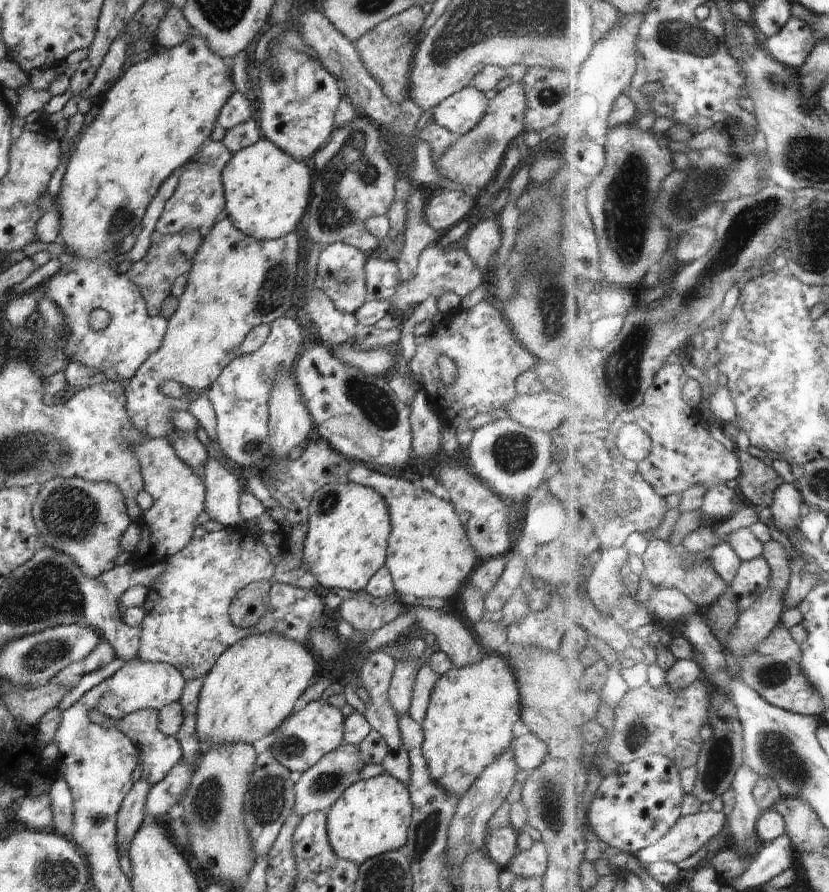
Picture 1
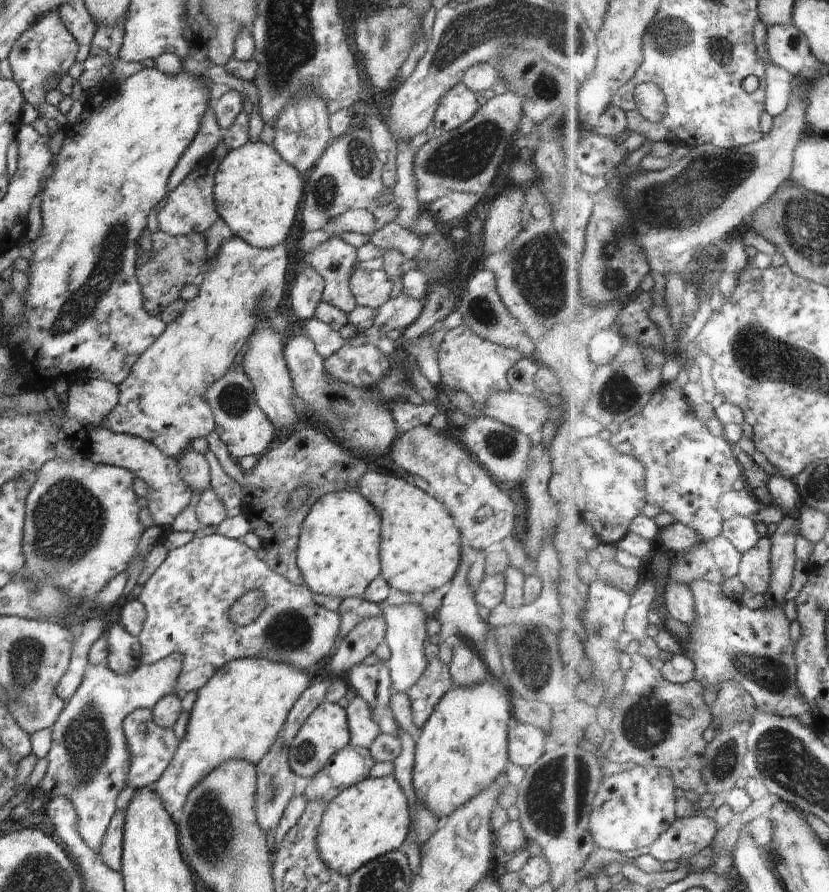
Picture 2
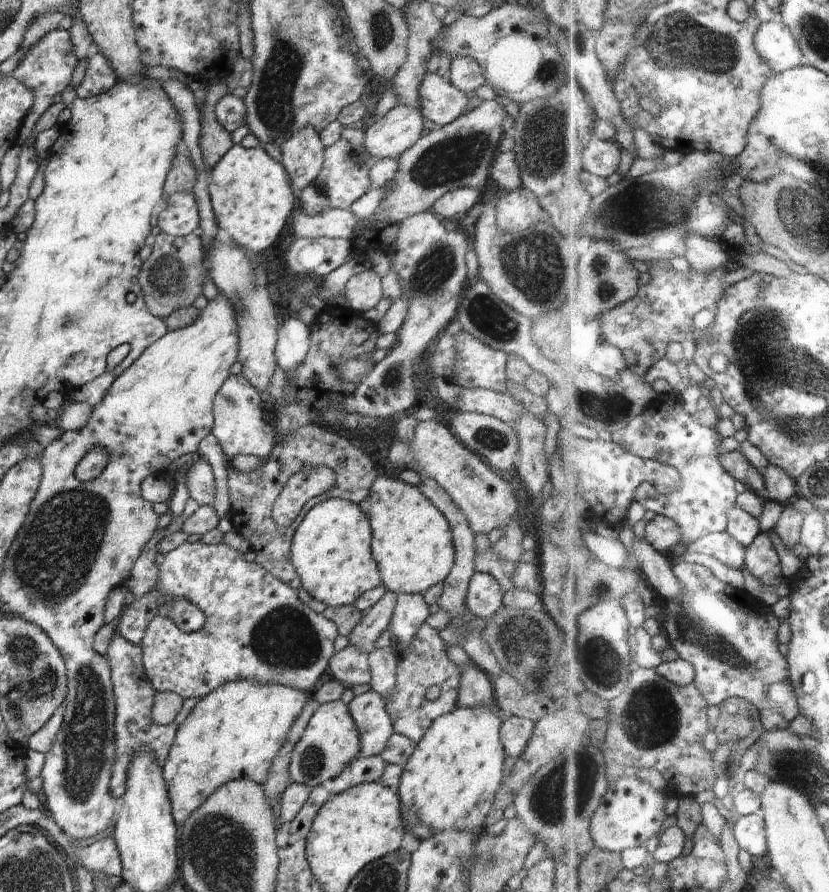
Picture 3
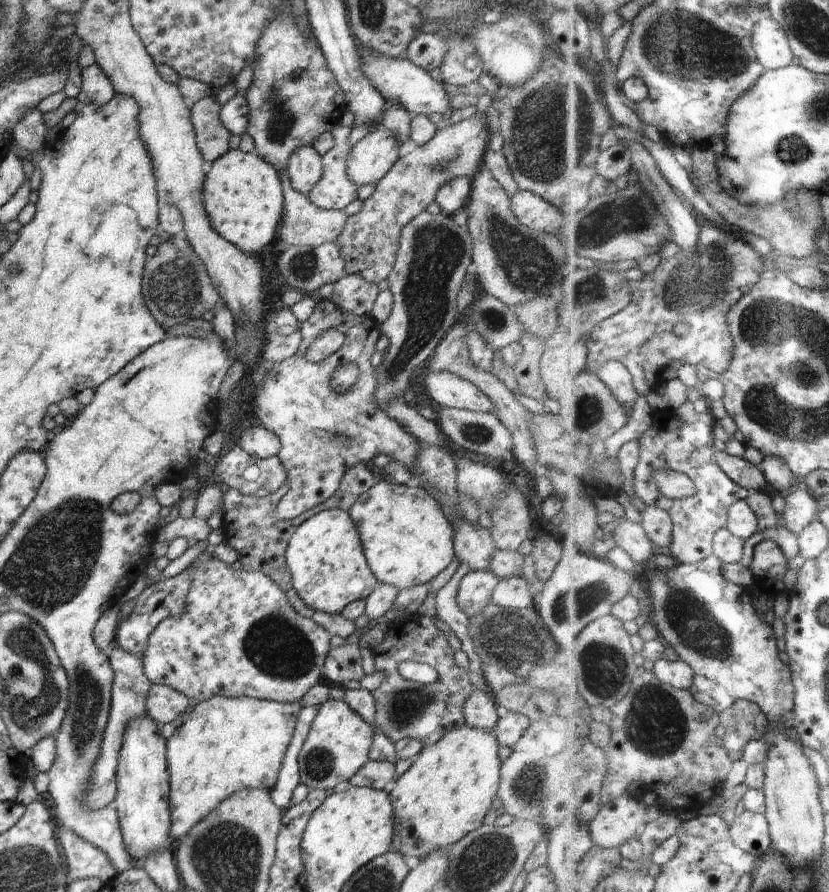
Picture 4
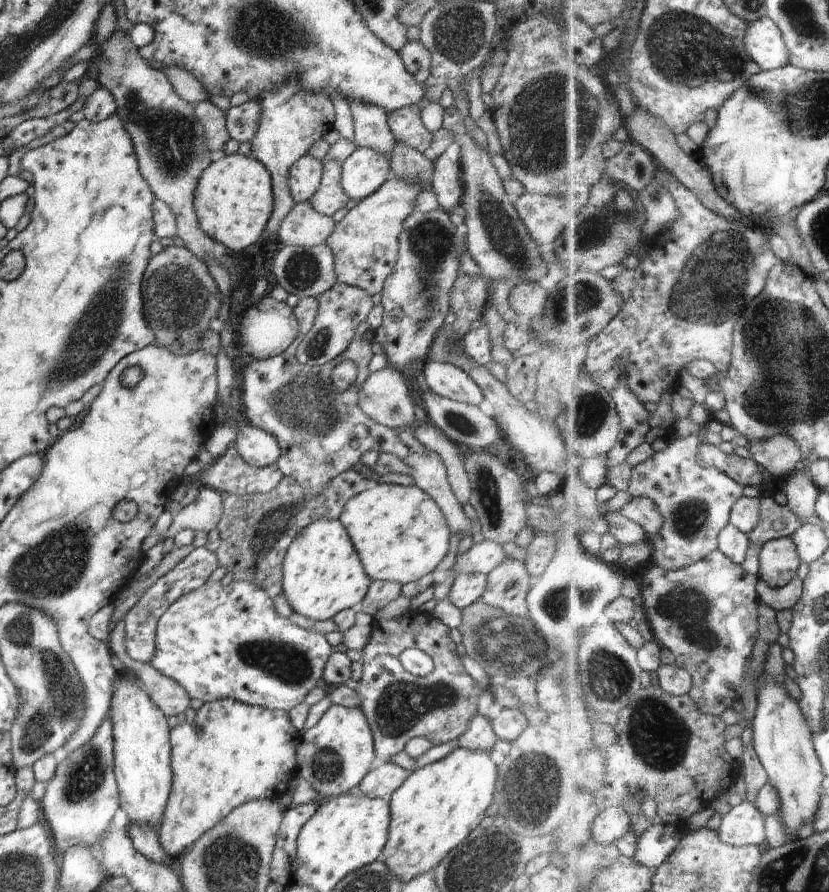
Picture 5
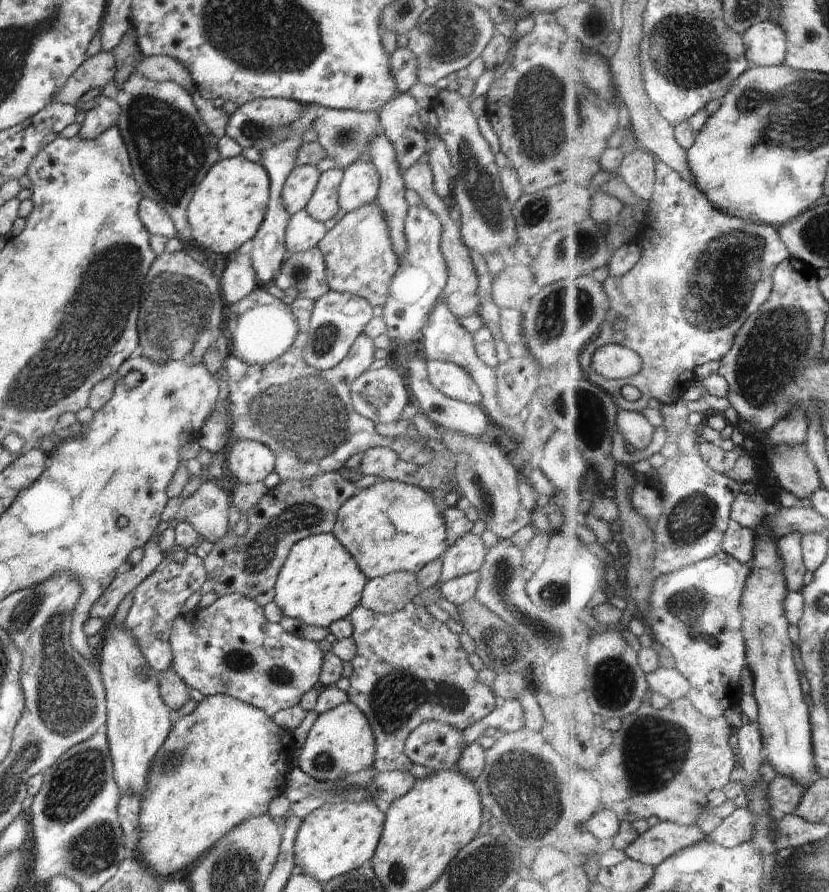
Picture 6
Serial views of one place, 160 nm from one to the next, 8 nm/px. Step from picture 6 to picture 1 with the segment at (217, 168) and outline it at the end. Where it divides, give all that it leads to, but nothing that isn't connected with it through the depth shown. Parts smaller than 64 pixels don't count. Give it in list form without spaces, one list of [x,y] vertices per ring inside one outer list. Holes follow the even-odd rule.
[[[262,137],[236,151],[221,172],[225,209],[230,222],[245,235],[259,241],[278,240],[296,232],[311,197],[312,167],[292,158]]]

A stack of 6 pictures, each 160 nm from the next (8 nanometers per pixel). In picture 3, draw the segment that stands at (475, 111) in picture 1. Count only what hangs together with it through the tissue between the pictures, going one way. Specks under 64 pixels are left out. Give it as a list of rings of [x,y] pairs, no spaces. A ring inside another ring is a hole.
[[[427,72],[419,86],[422,117],[447,125],[463,114],[470,95],[458,90],[445,76]]]

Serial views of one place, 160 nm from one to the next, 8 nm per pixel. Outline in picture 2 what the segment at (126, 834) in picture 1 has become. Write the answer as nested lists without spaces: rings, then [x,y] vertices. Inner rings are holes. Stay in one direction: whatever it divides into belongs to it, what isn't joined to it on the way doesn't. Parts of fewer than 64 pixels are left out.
[[[125,809],[116,811],[106,829],[100,850],[99,858],[112,870],[121,872],[121,854],[123,847],[123,822]]]

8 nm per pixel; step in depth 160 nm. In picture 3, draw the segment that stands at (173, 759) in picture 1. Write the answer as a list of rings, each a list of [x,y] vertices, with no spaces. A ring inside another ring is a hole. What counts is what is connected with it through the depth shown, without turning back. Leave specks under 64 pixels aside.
[[[116,634],[107,648],[106,658],[111,668],[116,713],[114,721],[116,758],[112,765],[109,788],[112,796],[117,799],[125,793],[127,768],[137,750],[144,747],[151,750],[155,754],[156,762],[162,766],[169,755],[178,726],[174,723],[157,725],[151,717],[153,696],[156,690],[144,672],[143,654],[140,645],[132,644],[122,635]]]

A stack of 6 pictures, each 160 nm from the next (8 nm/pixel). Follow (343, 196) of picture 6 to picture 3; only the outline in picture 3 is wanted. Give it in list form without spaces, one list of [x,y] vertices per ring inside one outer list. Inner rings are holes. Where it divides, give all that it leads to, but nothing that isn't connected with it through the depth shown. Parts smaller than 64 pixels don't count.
[[[416,102],[414,107],[398,103],[366,130],[363,142],[364,148],[369,156],[376,161],[397,159],[405,150],[414,146],[424,132],[419,102]]]

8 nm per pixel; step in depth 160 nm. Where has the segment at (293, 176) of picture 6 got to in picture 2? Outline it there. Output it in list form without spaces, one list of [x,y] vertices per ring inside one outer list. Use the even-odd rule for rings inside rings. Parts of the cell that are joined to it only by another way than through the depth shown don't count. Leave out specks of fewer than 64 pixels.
[[[301,89],[287,108],[280,113],[279,120],[276,121],[273,148],[290,166],[304,176],[318,162],[332,140],[329,116],[323,99]]]

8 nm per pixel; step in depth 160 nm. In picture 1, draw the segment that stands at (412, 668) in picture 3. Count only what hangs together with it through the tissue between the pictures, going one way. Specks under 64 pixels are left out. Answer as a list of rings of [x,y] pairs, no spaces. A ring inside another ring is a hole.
[[[424,663],[416,675],[416,682],[411,696],[411,705],[408,714],[418,723],[424,722],[426,711],[430,702],[430,697],[441,675],[436,674],[429,663]]]

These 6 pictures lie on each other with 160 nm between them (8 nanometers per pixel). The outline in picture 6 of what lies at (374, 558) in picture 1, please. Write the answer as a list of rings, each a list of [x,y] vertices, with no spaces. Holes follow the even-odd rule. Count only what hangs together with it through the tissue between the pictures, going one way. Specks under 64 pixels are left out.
[[[320,533],[299,540],[292,546],[278,573],[273,601],[276,606],[280,607],[285,617],[328,629],[333,622],[348,618],[352,610],[358,606],[366,583],[365,574],[356,564],[354,557],[340,544],[340,541],[332,533]]]

